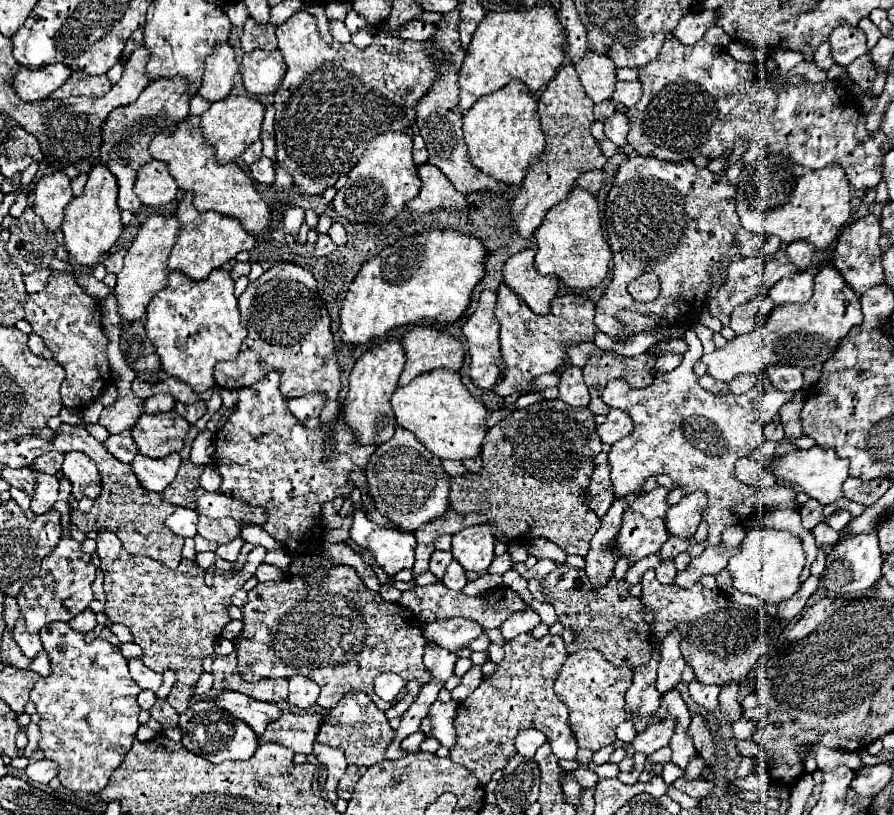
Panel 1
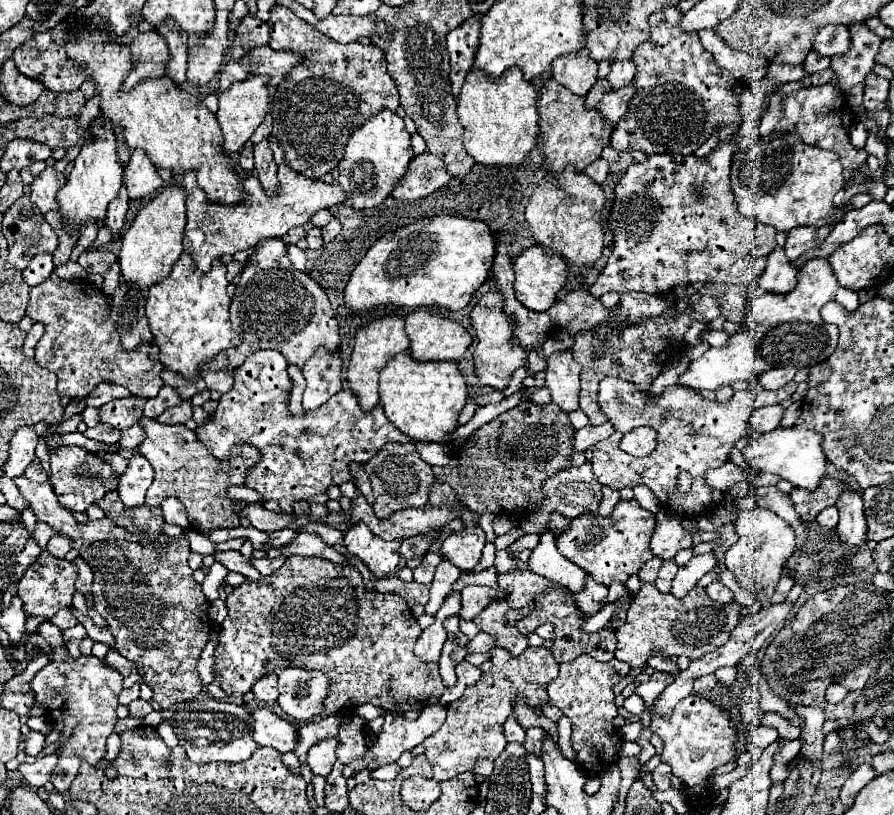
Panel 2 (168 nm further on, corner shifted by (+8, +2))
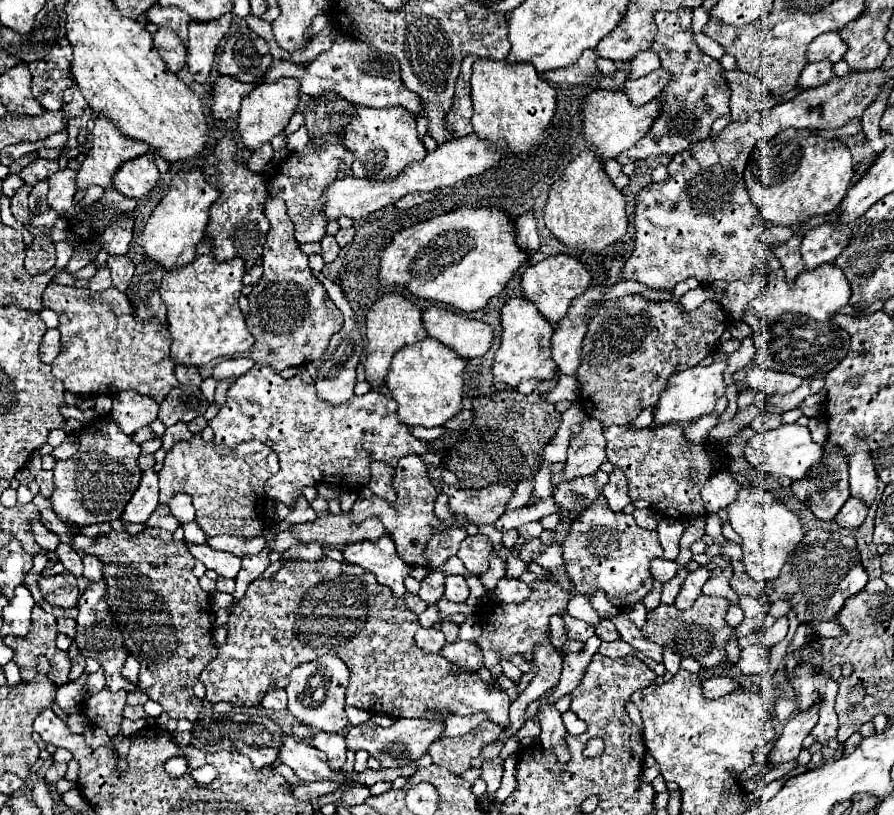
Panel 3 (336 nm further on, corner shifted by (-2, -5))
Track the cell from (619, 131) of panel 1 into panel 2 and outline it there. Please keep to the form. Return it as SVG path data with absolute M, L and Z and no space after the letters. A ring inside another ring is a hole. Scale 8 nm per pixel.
M626 84L618 90L612 90L604 96L604 100L598 104L598 108L604 112L606 118L610 118L610 122L618 122L620 116L626 114L628 102L632 100L634 94L634 84Z

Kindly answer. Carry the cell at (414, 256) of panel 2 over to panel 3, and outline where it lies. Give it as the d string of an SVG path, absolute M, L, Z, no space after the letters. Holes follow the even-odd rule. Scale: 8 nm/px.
M462 207L438 215L394 235L392 243L382 255L378 281L382 287L404 287L418 299L452 305L454 309L460 309L464 313L480 311L484 309L488 299L500 295L500 291L518 271L518 267L528 261L526 253L514 243L514 235L514 223L508 221L506 215L496 207Z

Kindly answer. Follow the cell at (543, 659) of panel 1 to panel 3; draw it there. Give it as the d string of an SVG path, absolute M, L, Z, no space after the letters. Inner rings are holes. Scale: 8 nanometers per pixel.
M484 721L462 737L442 737L434 741L428 753L436 765L446 767L454 775L462 775L466 769L470 769L472 759L480 757L482 749L490 743L496 743L502 733L504 727Z

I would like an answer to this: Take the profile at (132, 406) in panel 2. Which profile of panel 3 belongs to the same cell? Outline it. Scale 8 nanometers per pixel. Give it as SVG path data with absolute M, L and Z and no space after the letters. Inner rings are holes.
M120 391L112 401L112 419L126 435L134 435L138 429L150 425L158 415L158 403L136 391Z

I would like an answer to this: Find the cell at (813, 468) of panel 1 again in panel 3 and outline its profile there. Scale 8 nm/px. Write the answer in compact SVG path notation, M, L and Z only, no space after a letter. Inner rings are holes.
M784 423L774 431L756 433L748 441L744 457L752 467L756 467L762 473L768 473L772 477L788 477L788 479L796 481L796 479L804 479L804 475L808 475L808 471L820 461L822 453L824 453L824 447L812 441L808 427L802 427L796 423L792 423L792 425Z

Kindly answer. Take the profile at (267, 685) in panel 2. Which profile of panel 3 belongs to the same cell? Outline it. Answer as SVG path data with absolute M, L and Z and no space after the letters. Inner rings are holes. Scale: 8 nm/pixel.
M276 689L276 691L270 691L264 699L262 699L262 705L270 711L284 711L286 709L286 691L284 689Z

